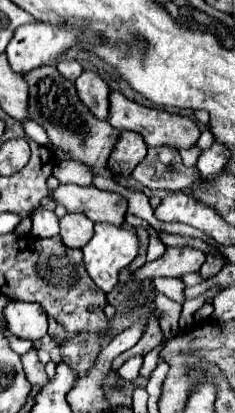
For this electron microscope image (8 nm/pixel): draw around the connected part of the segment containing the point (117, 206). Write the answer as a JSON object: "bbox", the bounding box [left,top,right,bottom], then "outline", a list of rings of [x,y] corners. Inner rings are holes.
{"bbox":[44,185,128,225],"outline":[[[60,185],[52,191],[44,201],[56,199],[66,207],[68,213],[84,213],[94,223],[112,223],[124,225],[124,215],[128,209],[126,197],[114,191],[100,191],[96,187],[80,187],[80,185]]]}

